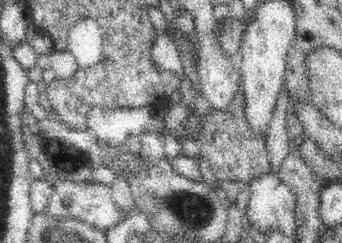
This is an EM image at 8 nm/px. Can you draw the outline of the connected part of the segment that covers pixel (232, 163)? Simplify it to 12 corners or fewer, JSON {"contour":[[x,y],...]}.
{"contour":[[242,86],[211,108],[182,154],[208,158],[217,180],[247,186],[269,174],[266,133],[245,117]]}

